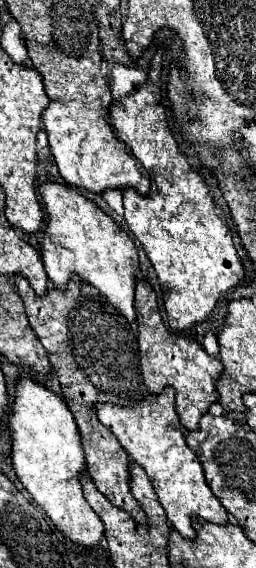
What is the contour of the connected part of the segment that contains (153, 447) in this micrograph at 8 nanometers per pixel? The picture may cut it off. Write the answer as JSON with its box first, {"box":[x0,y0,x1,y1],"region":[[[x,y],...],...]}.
{"box":[96,388,228,540],"region":[[[168,388],[160,394],[150,394],[146,396],[146,400],[140,400],[138,404],[130,404],[130,406],[96,402],[96,414],[98,420],[118,438],[118,442],[128,452],[128,456],[146,470],[154,486],[154,492],[162,508],[166,510],[168,520],[184,538],[192,540],[196,536],[192,528],[192,516],[200,516],[214,524],[228,522],[228,512],[220,508],[220,502],[216,500],[210,486],[206,484],[196,454],[184,442],[182,424],[174,410],[174,388]]]}

